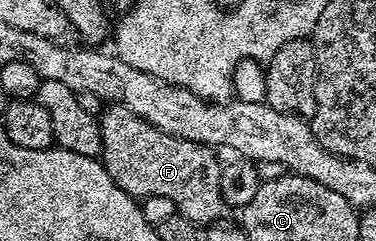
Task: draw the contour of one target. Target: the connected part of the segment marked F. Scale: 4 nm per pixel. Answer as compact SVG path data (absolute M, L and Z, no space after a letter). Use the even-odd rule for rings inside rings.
M118 105L106 108L104 115L98 116L101 129L101 162L103 168L113 177L113 181L125 193L129 193L136 201L153 197L169 197L173 201L176 212L184 215L189 221L200 225L215 225L225 212L225 204L221 195L221 175L224 164L214 150L205 143L194 143L173 137L169 133L161 133L153 125L149 125L141 117L137 117L129 109Z

